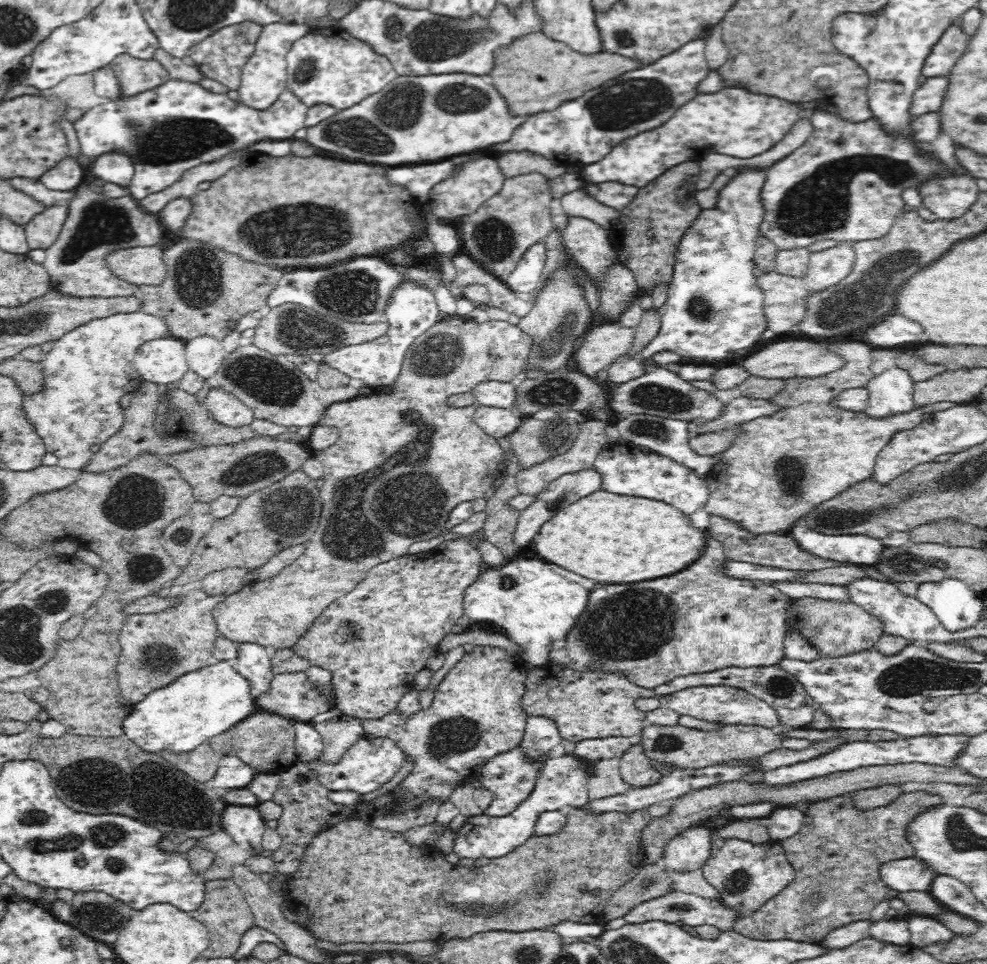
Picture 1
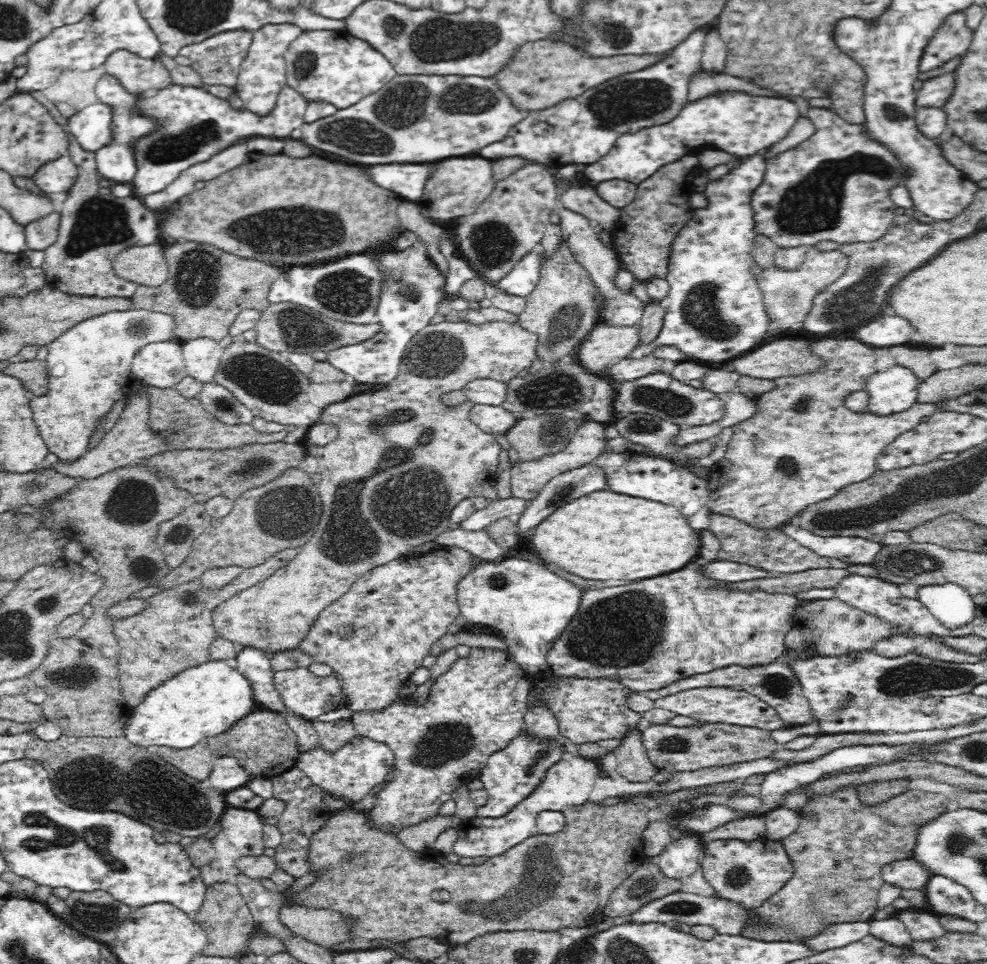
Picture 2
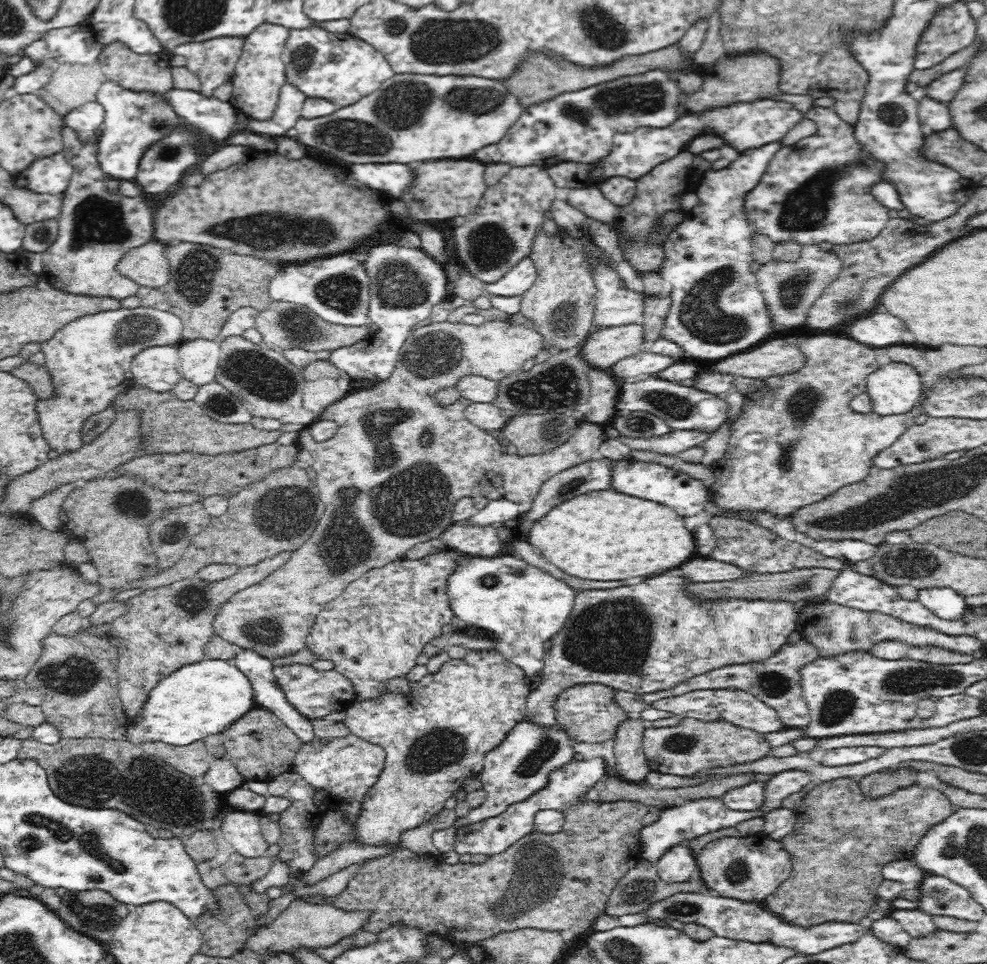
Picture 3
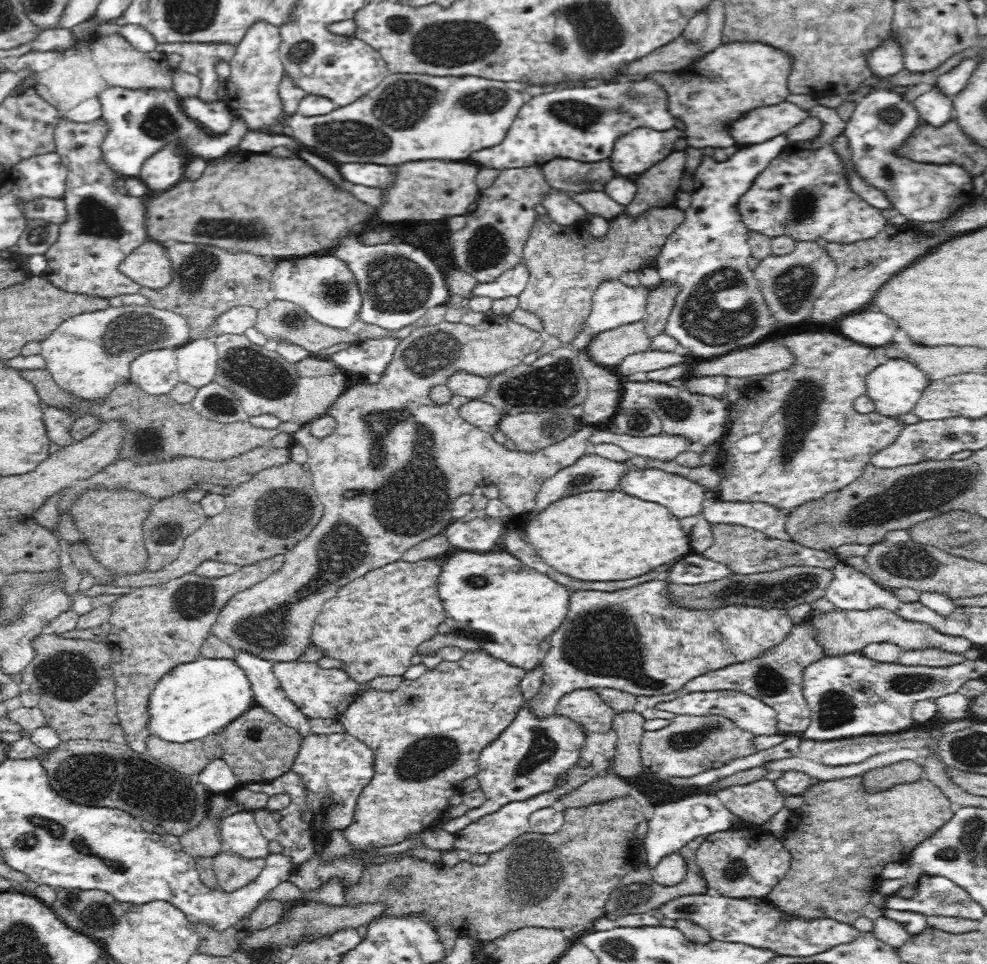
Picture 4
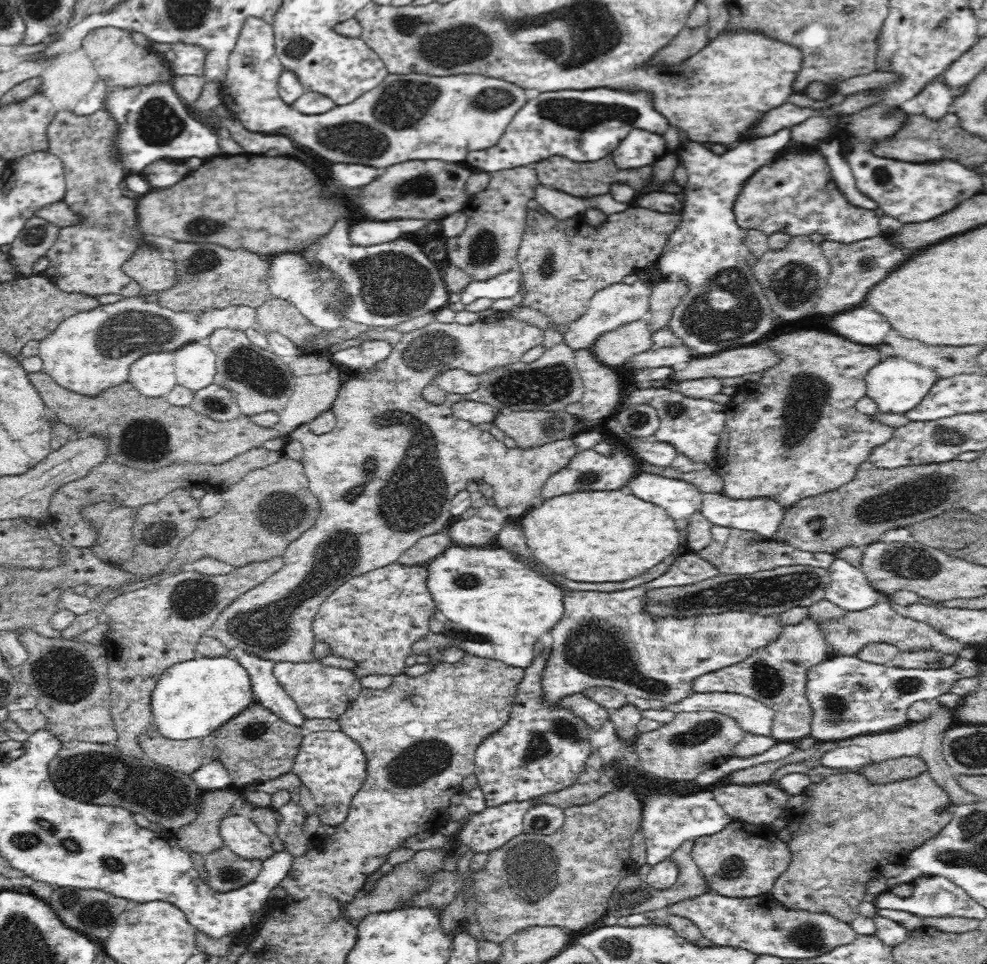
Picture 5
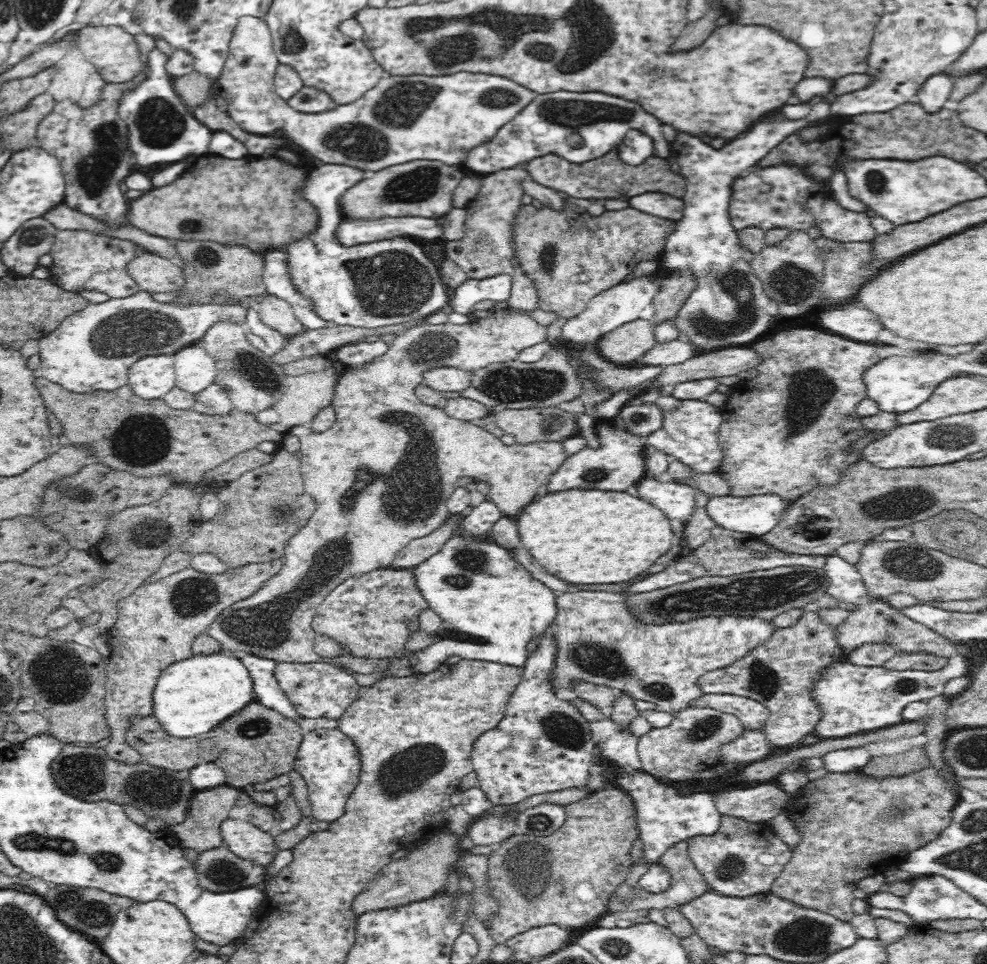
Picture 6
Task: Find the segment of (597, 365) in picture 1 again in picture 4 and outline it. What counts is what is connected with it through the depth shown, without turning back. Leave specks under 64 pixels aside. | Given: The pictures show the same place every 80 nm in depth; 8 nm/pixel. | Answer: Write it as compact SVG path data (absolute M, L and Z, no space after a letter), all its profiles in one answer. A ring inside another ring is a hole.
M638 321L596 334L584 352L597 365L613 369L626 357L648 351L650 339L644 321Z

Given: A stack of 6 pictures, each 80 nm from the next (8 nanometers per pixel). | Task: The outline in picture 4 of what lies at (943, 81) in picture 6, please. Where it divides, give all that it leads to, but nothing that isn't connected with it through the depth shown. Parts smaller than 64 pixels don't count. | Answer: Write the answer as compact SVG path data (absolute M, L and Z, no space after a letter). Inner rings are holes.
M936 87L913 100L913 106L919 113L920 121L935 127L953 120L952 99L940 93Z

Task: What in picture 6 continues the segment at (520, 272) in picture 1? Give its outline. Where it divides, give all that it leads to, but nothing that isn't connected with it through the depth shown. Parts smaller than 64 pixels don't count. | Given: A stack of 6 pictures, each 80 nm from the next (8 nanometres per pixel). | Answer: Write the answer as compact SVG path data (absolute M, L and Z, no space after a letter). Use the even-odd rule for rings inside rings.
M318 166L310 172L306 188L302 190L304 198L311 202L320 212L319 228L314 234L306 236L298 242L292 242L284 248L287 255L287 266L290 266L288 278L294 284L298 293L310 298L310 305L317 312L317 316L330 322L333 326L362 326L362 328L382 328L388 324L400 324L410 322L414 318L425 318L440 312L444 306L454 305L454 310L460 314L472 314L472 306L480 300L494 300L494 302L506 301L510 298L512 276L514 274L498 274L493 278L482 280L469 279L460 284L454 290L443 283L439 274L438 262L433 261L424 254L422 246L415 244L410 238L398 237L380 242L356 244L356 246L344 246L338 241L338 226L342 220L336 214L338 196L342 196L358 178L362 178L362 170L350 170L353 166Z

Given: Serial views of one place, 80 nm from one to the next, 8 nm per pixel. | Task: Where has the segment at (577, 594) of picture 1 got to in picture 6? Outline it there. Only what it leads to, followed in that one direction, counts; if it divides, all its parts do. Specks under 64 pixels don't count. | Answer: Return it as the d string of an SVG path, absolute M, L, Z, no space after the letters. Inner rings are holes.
M454 534L442 550L414 567L417 588L429 608L456 630L470 636L482 636L480 642L484 640L488 644L440 638L432 646L411 654L418 658L418 664L411 666L413 672L434 672L448 656L517 667L525 665L530 656L526 647L528 643L538 638L538 634L547 632L554 622L557 615L554 612L556 594L540 580L532 578L530 572L526 572L513 557L510 550L496 543ZM484 578L488 586L478 586L478 582L484 584Z

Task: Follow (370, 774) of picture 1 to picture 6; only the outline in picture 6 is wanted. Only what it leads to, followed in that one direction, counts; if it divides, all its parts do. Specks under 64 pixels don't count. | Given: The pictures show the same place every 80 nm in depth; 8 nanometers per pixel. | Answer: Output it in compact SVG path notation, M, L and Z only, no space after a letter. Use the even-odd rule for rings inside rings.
M339 729L312 730L303 736L299 744L294 769L304 777L307 784L312 816L318 821L332 823L345 811L345 802L359 782L362 762L354 741Z

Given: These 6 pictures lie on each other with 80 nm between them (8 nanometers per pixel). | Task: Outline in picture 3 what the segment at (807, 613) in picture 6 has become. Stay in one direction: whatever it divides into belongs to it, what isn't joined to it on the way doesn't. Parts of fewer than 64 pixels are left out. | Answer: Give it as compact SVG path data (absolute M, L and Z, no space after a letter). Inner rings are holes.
M797 633L794 641L784 644L782 648L777 651L770 658L764 662L753 662L744 664L735 664L730 666L723 666L716 670L710 670L704 674L689 678L681 682L673 688L658 691L657 693L642 694L642 700L651 705L652 702L657 702L662 698L671 698L674 696L681 696L692 692L694 690L709 690L709 689L735 689L749 692L762 700L768 706L774 708L780 721L784 724L784 728L798 729L805 728L810 725L810 709L806 700L803 698L803 691L801 688L801 667L808 665L809 662L820 658L818 649L806 640L800 633Z

